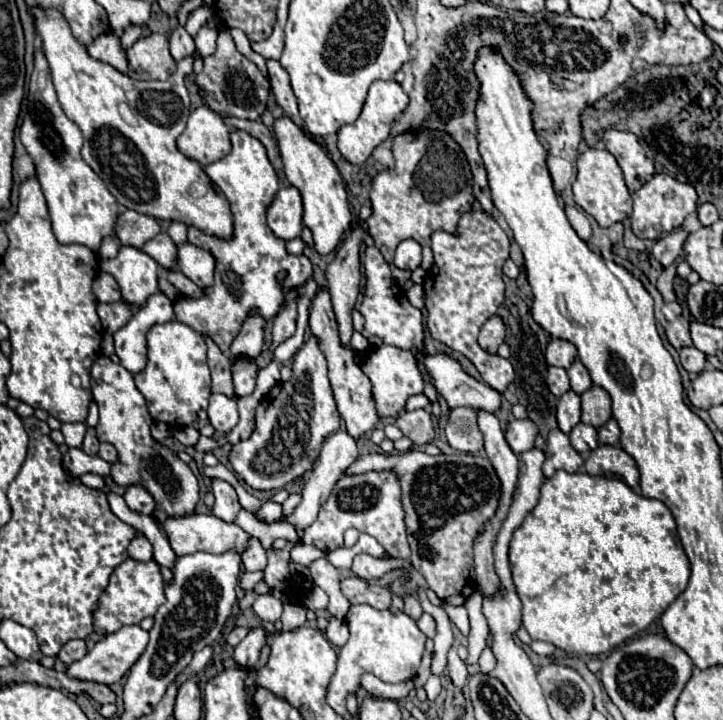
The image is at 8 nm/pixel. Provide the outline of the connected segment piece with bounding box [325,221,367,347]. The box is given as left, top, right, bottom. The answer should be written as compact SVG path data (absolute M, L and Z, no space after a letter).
M357 221L355 227L351 227L351 233L345 237L341 249L337 249L337 255L335 259L327 265L327 283L329 283L329 293L331 293L331 303L333 303L333 309L335 309L335 317L337 317L337 323L339 323L339 335L341 335L341 343L345 347L349 347L349 339L351 339L351 333L353 333L353 327L351 327L351 311L355 307L355 301L357 301L357 295L359 295L359 283L361 283L361 263L359 263L359 247L365 239L367 231L361 227L361 223Z

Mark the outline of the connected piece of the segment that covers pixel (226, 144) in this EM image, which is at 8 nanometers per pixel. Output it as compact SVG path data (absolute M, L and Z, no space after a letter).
M201 105L199 109L191 111L187 127L177 139L177 147L183 155L199 161L205 167L223 159L231 151L229 129L215 111Z

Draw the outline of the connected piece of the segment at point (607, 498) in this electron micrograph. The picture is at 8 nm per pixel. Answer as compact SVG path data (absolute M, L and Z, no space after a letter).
M563 469L555 471L553 477L543 481L541 495L535 509L527 513L521 527L515 529L513 539L509 543L509 565L511 565L511 579L515 585L515 591L523 603L523 627L527 629L531 639L553 643L555 647L567 651L569 655L601 655L621 645L623 641L635 637L641 629L649 627L669 607L669 603L687 587L687 581L689 581L689 559L677 537L675 519L661 501L647 499L643 495L633 493L629 485L625 485L621 479L615 479L615 477L599 477L599 475L579 473L579 471L567 473Z

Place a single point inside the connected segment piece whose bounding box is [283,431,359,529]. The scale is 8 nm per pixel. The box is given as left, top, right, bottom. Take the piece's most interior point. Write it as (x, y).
(339, 452)

